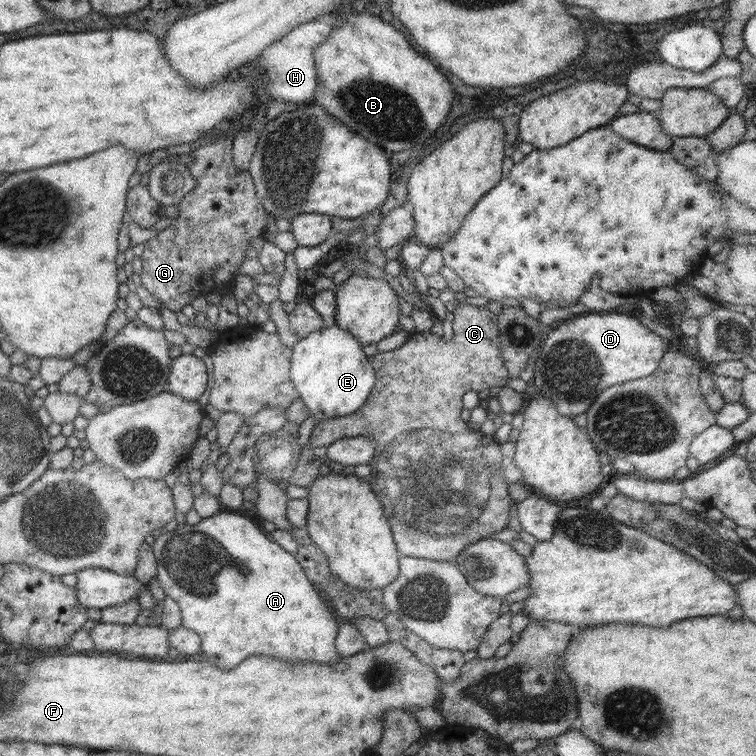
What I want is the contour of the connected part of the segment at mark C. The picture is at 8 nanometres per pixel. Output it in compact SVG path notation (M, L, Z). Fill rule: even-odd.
M463 298L451 306L454 319L452 321L453 337L446 340L444 337L434 335L430 331L412 332L409 334L408 340L401 346L388 352L378 352L371 356L370 362L375 370L376 385L371 394L368 395L366 402L356 410L355 413L332 418L319 420L311 433L310 444L313 447L328 446L344 437L355 437L358 435L370 435L376 441L376 448L373 461L371 462L371 474L366 480L371 484L371 489L381 499L383 508L385 509L385 517L391 524L393 537L401 555L412 556L414 558L427 558L428 560L440 560L442 562L454 562L458 555L473 542L482 540L483 538L494 537L496 532L507 528L510 522L510 504L513 503L510 493L508 493L509 484L502 477L502 457L500 452L500 442L495 436L482 435L477 430L472 430L468 422L461 417L462 412L462 396L468 391L489 390L494 387L504 387L509 382L509 370L504 364L502 347L499 339L499 316L484 307L473 306L467 303Z

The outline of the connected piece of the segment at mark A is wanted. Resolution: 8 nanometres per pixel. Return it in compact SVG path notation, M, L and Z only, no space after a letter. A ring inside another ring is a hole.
M223 509L203 518L197 525L185 523L169 529L153 537L151 543L157 559L154 579L160 582L165 596L178 603L181 625L199 634L201 650L209 658L216 658L216 666L232 670L248 656L270 656L286 662L315 662L328 666L340 662L342 656L335 647L340 624L331 604L306 576L295 555L274 542L254 520Z

